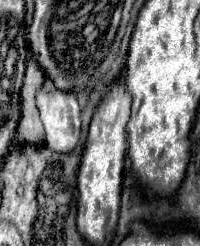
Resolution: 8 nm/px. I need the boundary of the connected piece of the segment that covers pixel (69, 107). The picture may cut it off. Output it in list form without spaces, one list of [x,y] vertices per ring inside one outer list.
[[[47,78],[37,92],[37,108],[45,128],[45,144],[53,152],[69,154],[81,138],[81,108],[75,94],[61,92]]]

